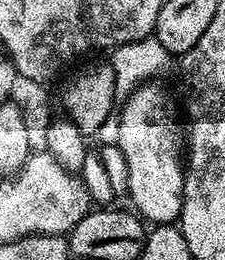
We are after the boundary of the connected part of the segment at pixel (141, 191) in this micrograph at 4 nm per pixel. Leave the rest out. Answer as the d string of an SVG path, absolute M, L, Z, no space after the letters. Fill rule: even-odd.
M156 81L141 83L123 103L114 143L127 159L128 195L145 220L153 219L151 222L156 225L171 224L180 218L186 174L182 162L182 127L180 131L176 124L176 107L167 89L159 87Z

